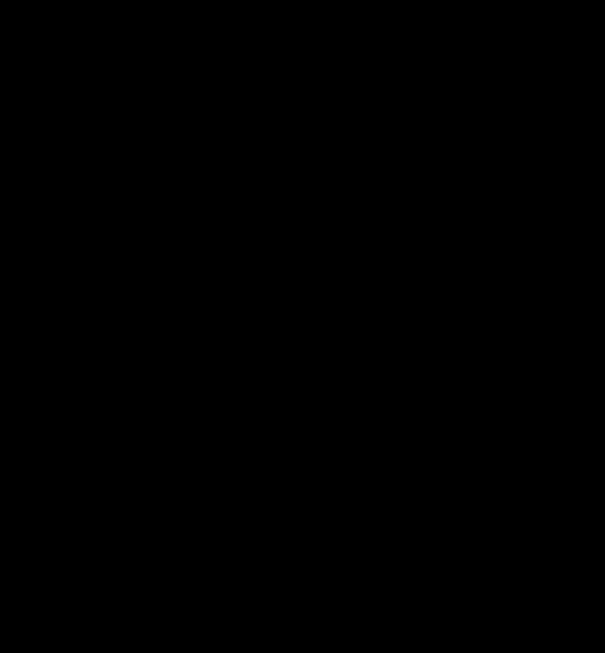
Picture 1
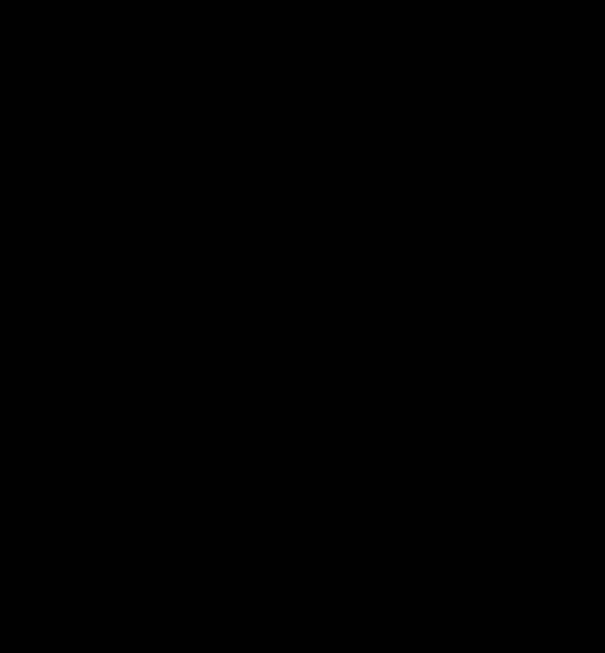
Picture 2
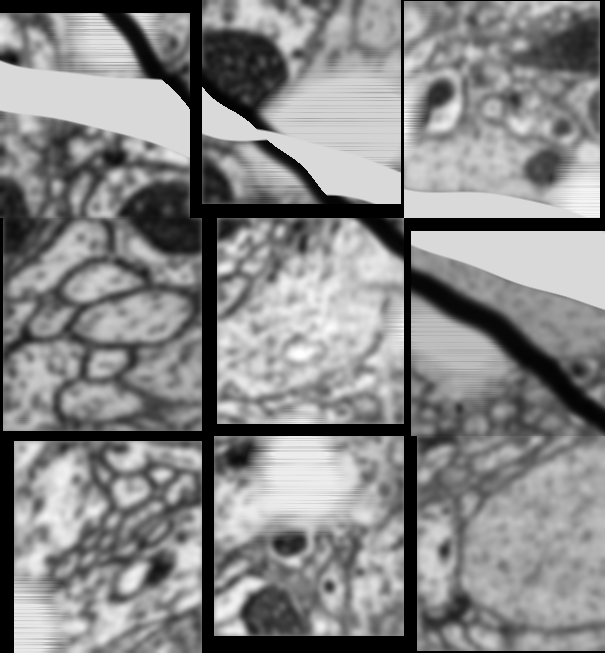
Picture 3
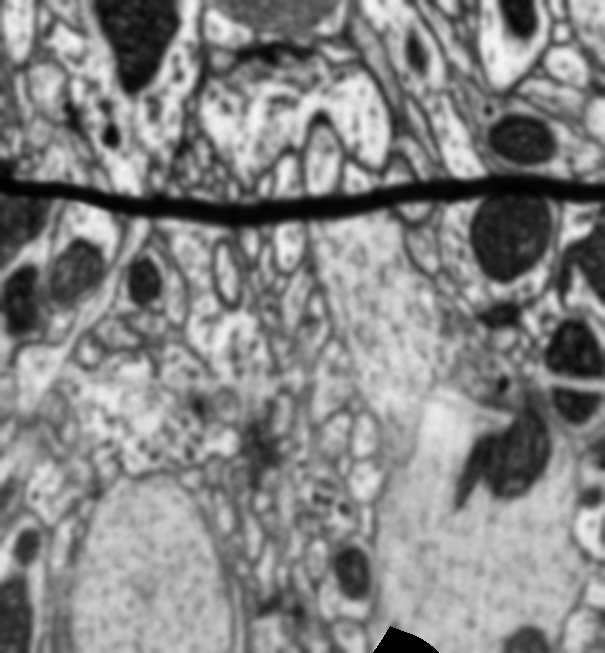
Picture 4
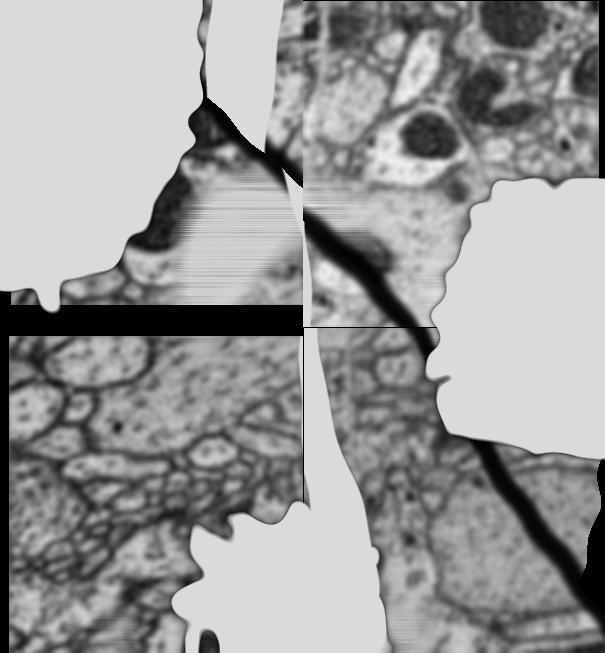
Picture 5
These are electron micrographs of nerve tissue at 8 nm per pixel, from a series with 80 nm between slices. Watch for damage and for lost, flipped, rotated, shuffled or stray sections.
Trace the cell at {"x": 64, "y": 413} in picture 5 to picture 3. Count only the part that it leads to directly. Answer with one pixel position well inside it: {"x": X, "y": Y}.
{"x": 106, "y": 361}

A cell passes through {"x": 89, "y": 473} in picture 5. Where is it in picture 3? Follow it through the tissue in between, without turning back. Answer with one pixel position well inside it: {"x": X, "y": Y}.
{"x": 129, "y": 453}

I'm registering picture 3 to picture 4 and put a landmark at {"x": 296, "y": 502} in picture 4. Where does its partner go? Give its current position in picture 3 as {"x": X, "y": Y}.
{"x": 503, "y": 388}

